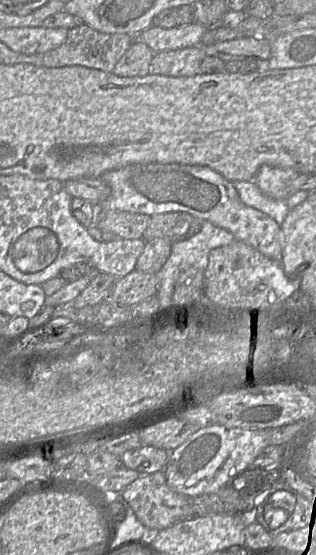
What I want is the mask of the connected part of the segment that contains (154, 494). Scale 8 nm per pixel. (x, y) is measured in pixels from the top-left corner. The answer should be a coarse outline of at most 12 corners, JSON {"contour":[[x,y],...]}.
{"contour":[[164,471],[140,475],[120,494],[138,520],[163,530],[193,515]]}

